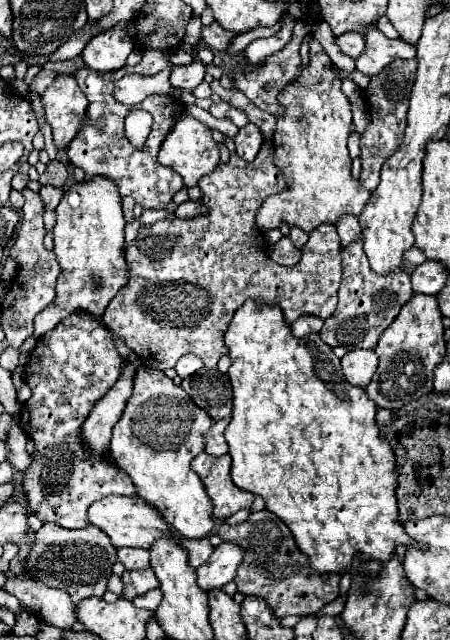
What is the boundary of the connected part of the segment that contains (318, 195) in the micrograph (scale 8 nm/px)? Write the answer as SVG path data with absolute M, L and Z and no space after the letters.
M314 37L305 38L309 44L310 63L304 67L298 81L294 81L292 85L286 87L286 91L282 91L280 103L286 107L286 115L278 119L274 131L274 165L286 177L288 187L276 195L270 195L258 209L256 227L260 231L278 229L282 223L288 223L290 227L298 227L304 233L312 233L322 223L336 223L338 217L344 213L360 215L360 211L370 199L370 191L366 191L358 179L350 177L350 165L352 165L352 159L348 155L348 137L352 125L350 103L340 89L340 79L330 69L332 61L322 45Z

